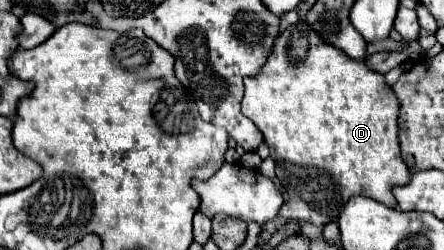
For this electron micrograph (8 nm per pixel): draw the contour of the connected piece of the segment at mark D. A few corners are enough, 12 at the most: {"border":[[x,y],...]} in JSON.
{"border":[[282,31],[244,87],[290,197],[324,227],[410,171],[384,75]]}

